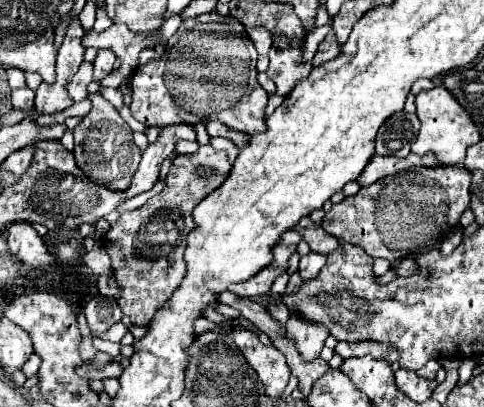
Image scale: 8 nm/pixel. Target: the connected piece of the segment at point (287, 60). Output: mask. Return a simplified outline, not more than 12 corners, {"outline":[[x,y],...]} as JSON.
{"outline":[[273,39],[267,75],[277,95],[289,95],[309,77],[311,63],[297,63],[303,43]]}

